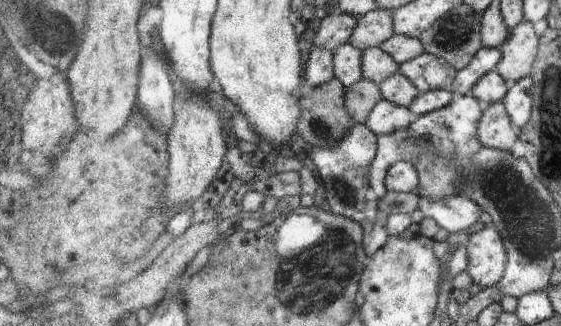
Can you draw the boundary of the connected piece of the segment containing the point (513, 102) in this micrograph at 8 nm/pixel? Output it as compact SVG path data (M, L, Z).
M532 75L525 76L522 80L511 85L504 103L511 114L513 124L520 133L530 122L533 115L535 98L533 86L535 80Z

